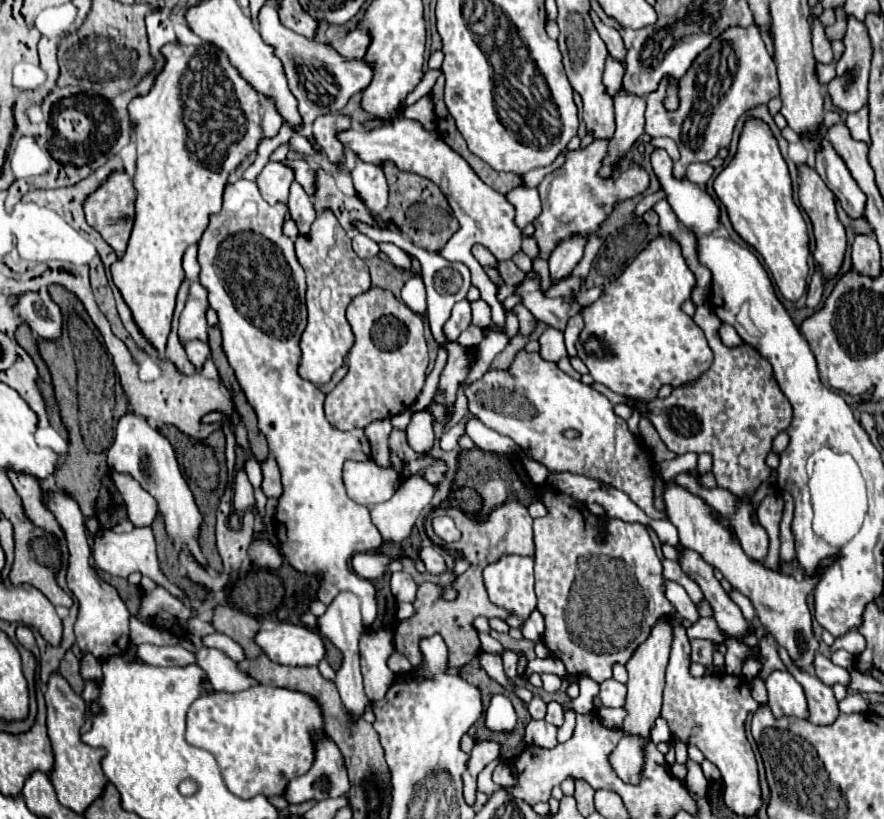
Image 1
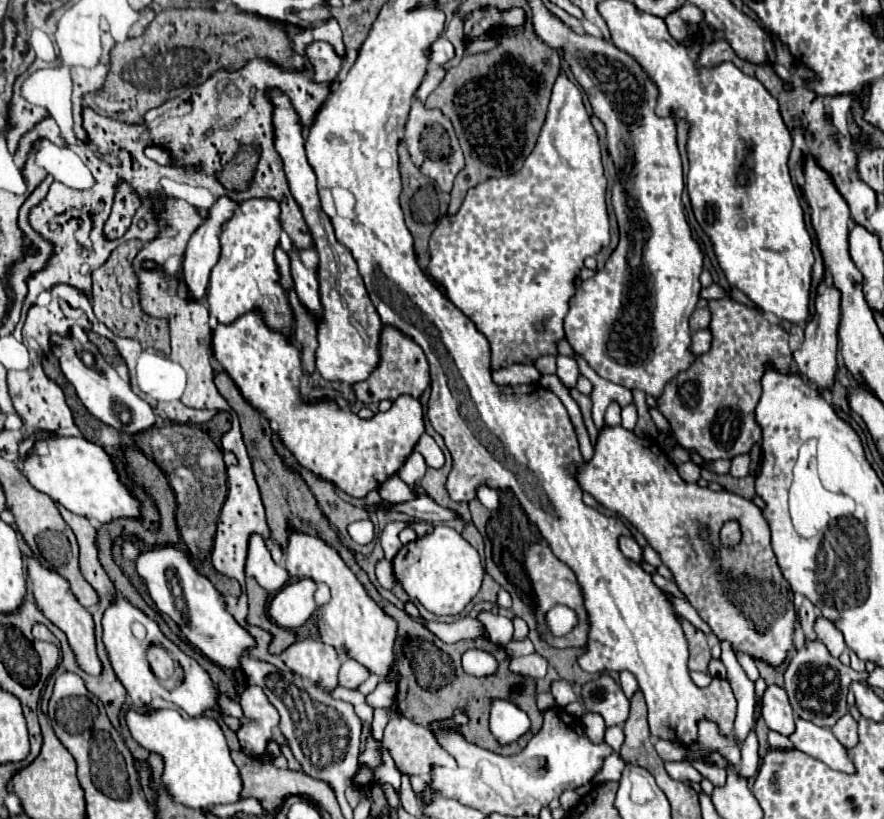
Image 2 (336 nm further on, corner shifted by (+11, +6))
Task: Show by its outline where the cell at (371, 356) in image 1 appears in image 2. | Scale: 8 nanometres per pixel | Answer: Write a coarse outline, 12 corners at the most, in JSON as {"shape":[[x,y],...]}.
{"shape":[[392,325],[380,331],[380,363],[352,385],[364,405],[430,383],[424,351]]}

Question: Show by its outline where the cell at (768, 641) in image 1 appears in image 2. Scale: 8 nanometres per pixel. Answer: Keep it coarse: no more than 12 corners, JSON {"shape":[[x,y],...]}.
{"shape":[[768,685],[762,717],[768,729],[794,731],[794,713],[786,691]]}

